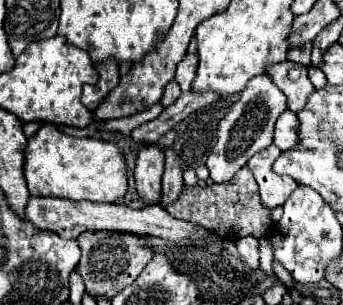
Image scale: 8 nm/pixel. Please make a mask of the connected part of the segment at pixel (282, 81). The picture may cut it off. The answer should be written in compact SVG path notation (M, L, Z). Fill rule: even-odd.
M286 60L282 64L270 64L270 68L266 68L266 74L286 94L288 110L298 112L304 108L306 98L314 90L312 82L306 76L306 66Z

